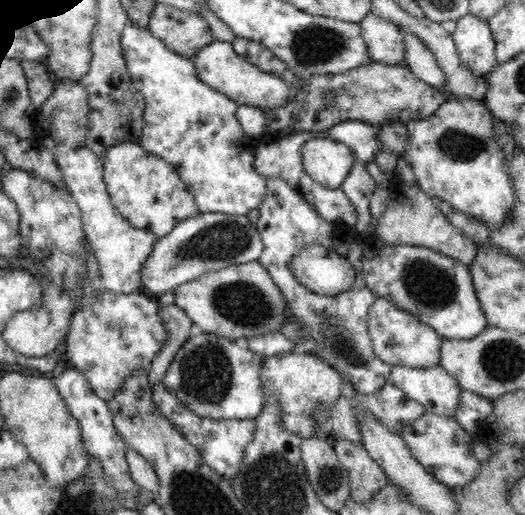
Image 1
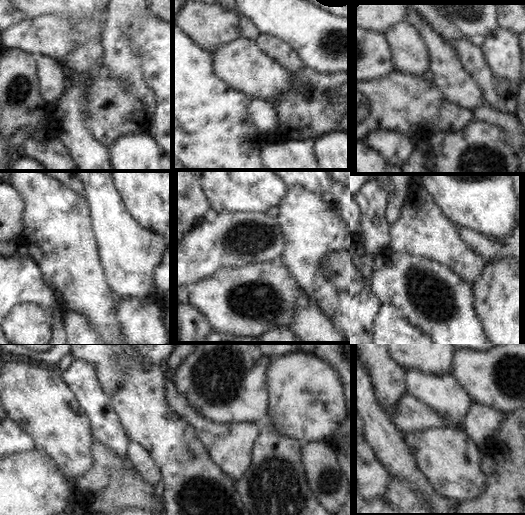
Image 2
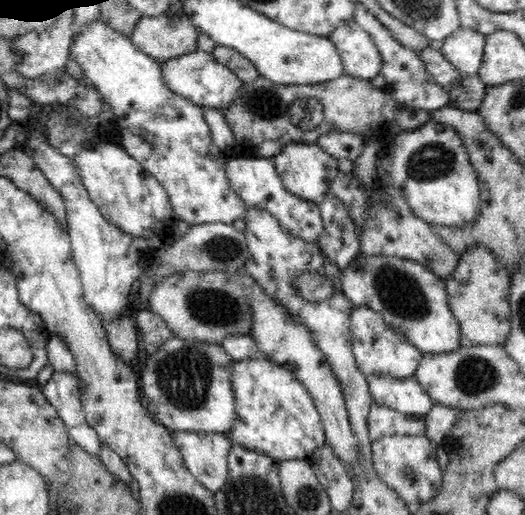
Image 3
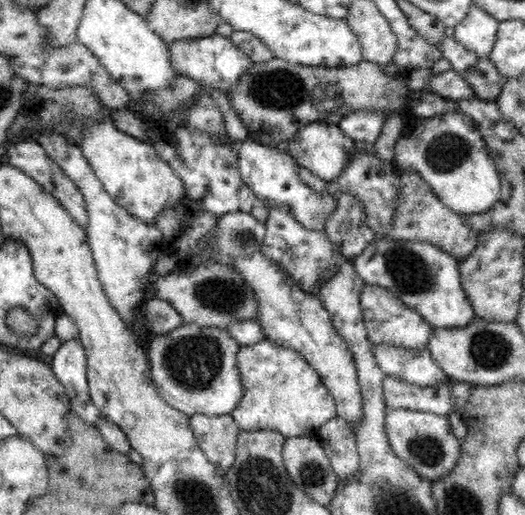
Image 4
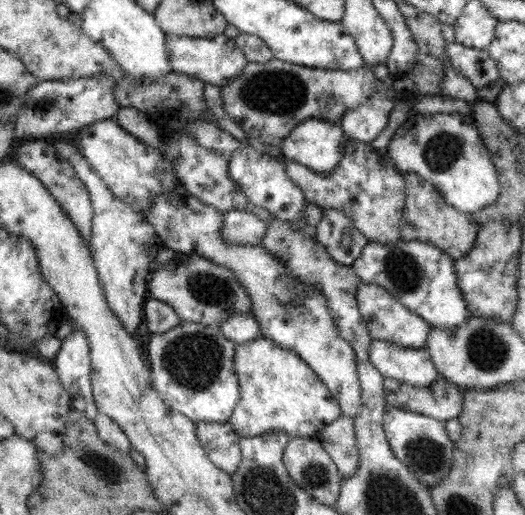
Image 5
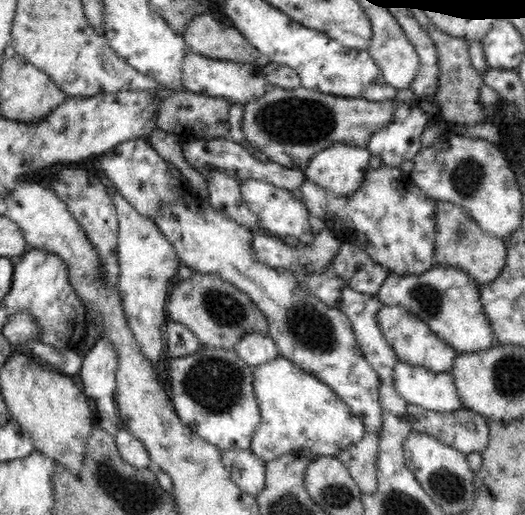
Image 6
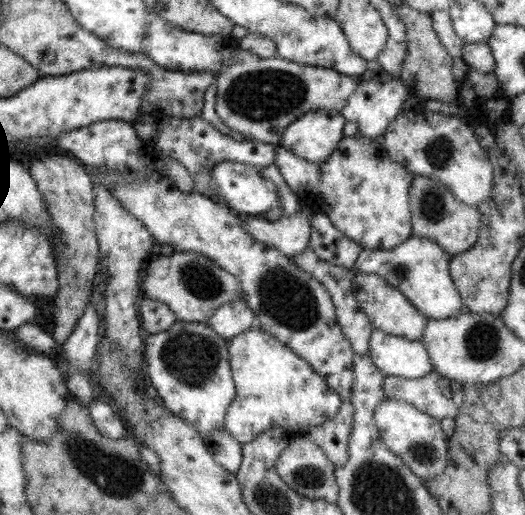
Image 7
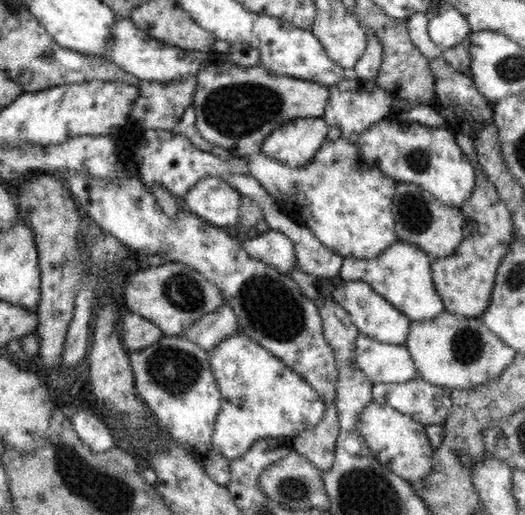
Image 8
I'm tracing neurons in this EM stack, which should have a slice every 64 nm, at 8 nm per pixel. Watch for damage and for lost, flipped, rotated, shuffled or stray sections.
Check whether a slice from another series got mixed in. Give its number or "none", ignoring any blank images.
none

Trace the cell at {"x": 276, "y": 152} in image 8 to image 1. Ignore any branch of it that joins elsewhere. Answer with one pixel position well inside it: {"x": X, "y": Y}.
{"x": 327, "y": 162}

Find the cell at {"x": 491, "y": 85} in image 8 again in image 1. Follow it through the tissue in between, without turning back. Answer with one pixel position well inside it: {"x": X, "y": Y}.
{"x": 513, "y": 29}

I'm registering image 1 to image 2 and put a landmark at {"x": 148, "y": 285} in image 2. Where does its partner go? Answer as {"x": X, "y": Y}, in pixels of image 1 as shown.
{"x": 142, "y": 282}

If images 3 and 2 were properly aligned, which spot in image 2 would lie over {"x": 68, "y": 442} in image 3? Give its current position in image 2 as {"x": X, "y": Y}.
{"x": 88, "y": 428}

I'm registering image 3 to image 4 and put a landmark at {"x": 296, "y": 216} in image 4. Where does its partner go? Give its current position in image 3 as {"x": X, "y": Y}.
{"x": 279, "y": 230}

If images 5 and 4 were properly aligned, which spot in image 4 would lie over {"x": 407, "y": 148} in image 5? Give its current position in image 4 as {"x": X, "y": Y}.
{"x": 408, "y": 149}

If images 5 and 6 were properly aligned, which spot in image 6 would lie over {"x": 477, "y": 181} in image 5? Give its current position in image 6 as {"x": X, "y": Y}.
{"x": 504, "y": 207}

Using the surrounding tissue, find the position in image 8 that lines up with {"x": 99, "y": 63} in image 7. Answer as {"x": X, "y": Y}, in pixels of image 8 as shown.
{"x": 78, "y": 80}

